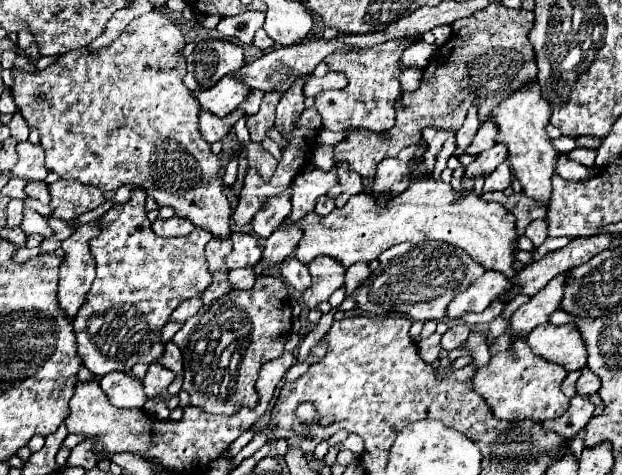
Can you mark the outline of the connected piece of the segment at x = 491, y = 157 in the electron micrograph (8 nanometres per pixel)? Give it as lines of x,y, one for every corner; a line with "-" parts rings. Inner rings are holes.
494,144
490,150
480,152
476,156
476,160
466,168
466,176
470,176
470,178
474,178
474,176
488,176
506,158
508,158
506,144

